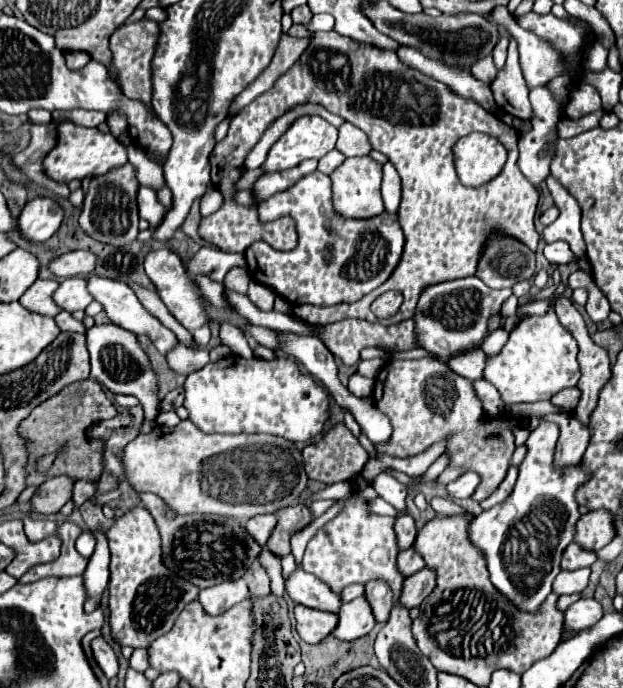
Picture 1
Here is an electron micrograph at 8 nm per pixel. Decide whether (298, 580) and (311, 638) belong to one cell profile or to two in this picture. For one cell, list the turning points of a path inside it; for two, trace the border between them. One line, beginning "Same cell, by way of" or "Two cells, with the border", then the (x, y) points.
Two cells, with the border (295, 604), (301, 604), (307, 606), (308, 608), (313, 608), (316, 610), (337, 613)

